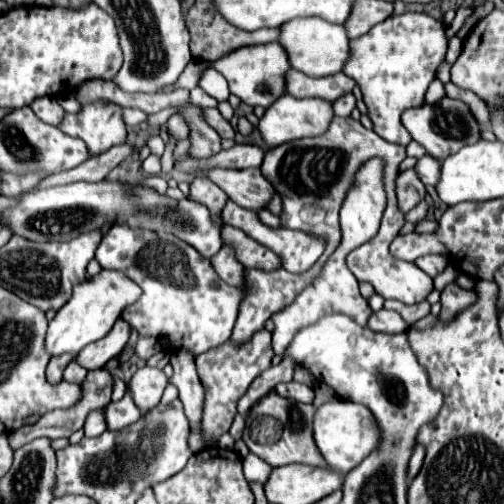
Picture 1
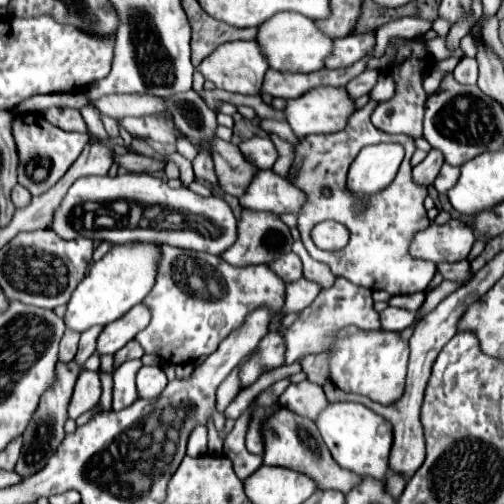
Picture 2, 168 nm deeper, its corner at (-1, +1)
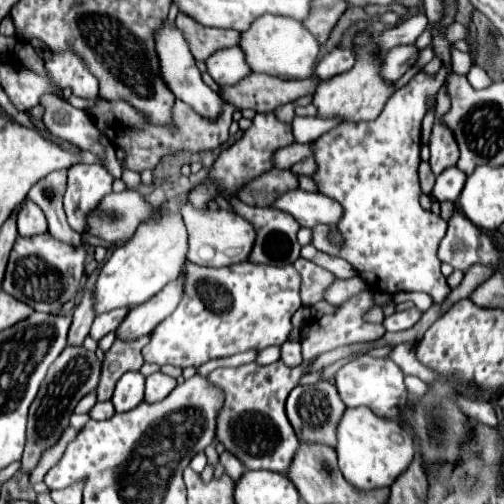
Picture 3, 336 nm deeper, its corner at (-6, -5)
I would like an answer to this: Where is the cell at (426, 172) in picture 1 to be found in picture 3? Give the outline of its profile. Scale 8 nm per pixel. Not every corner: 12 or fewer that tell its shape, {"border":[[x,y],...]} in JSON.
{"border":[[457,167],[437,177],[433,197],[455,203],[467,175]]}

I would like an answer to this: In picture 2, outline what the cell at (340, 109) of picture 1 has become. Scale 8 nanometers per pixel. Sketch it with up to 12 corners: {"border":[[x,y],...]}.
{"border":[[366,69],[348,87],[352,99],[370,93],[378,69]]}

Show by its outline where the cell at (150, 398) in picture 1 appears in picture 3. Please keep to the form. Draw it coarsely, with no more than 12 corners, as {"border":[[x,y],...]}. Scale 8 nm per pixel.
{"border":[[165,373],[147,377],[145,401],[165,399],[177,381]]}

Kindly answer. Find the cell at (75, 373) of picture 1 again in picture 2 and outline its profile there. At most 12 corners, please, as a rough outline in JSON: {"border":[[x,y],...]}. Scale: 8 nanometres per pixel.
{"border":[[102,325],[82,333],[76,361],[84,363],[96,351]]}

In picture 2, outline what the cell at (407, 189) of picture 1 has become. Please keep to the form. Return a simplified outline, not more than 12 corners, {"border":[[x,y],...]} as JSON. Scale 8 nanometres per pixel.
{"border":[[430,149],[426,159],[412,169],[414,181],[430,185],[438,177],[444,155]]}

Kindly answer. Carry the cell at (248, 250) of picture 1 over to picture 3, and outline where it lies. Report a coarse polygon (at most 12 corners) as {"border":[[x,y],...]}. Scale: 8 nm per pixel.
{"border":[[303,257],[293,265],[301,275],[301,301],[311,307],[335,277]]}

